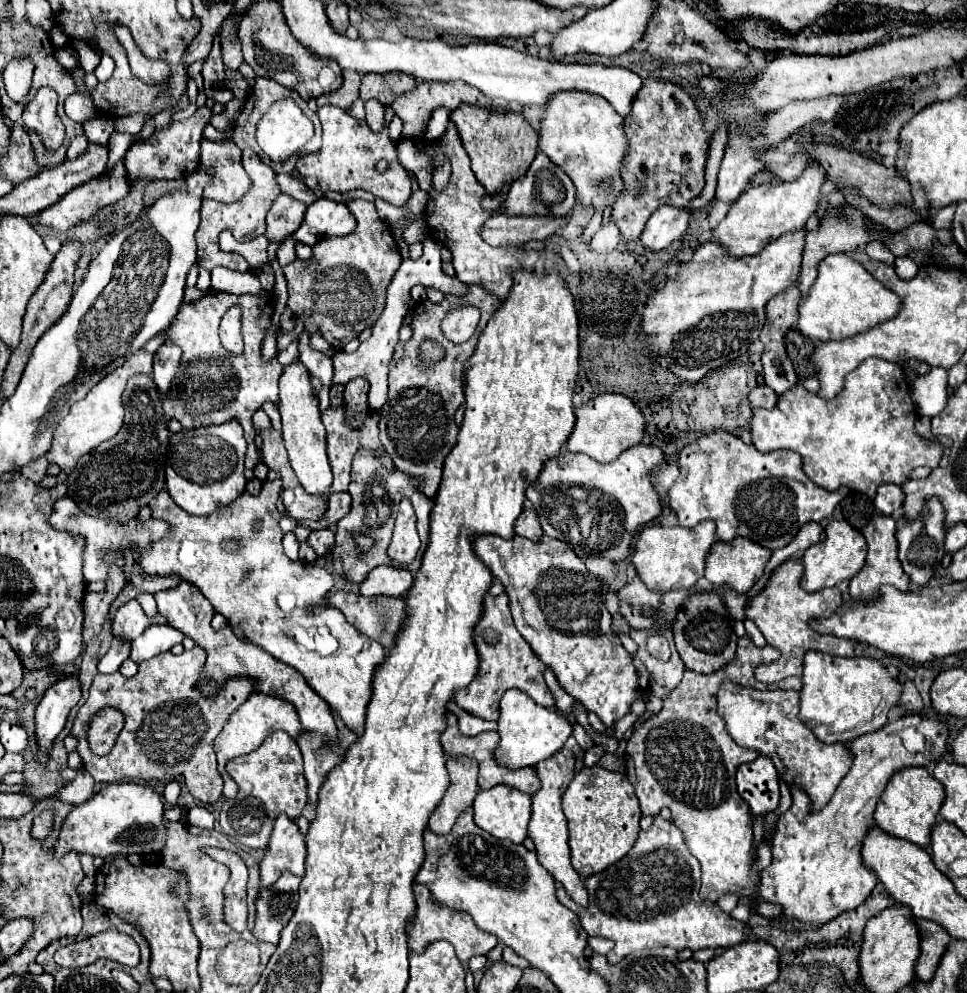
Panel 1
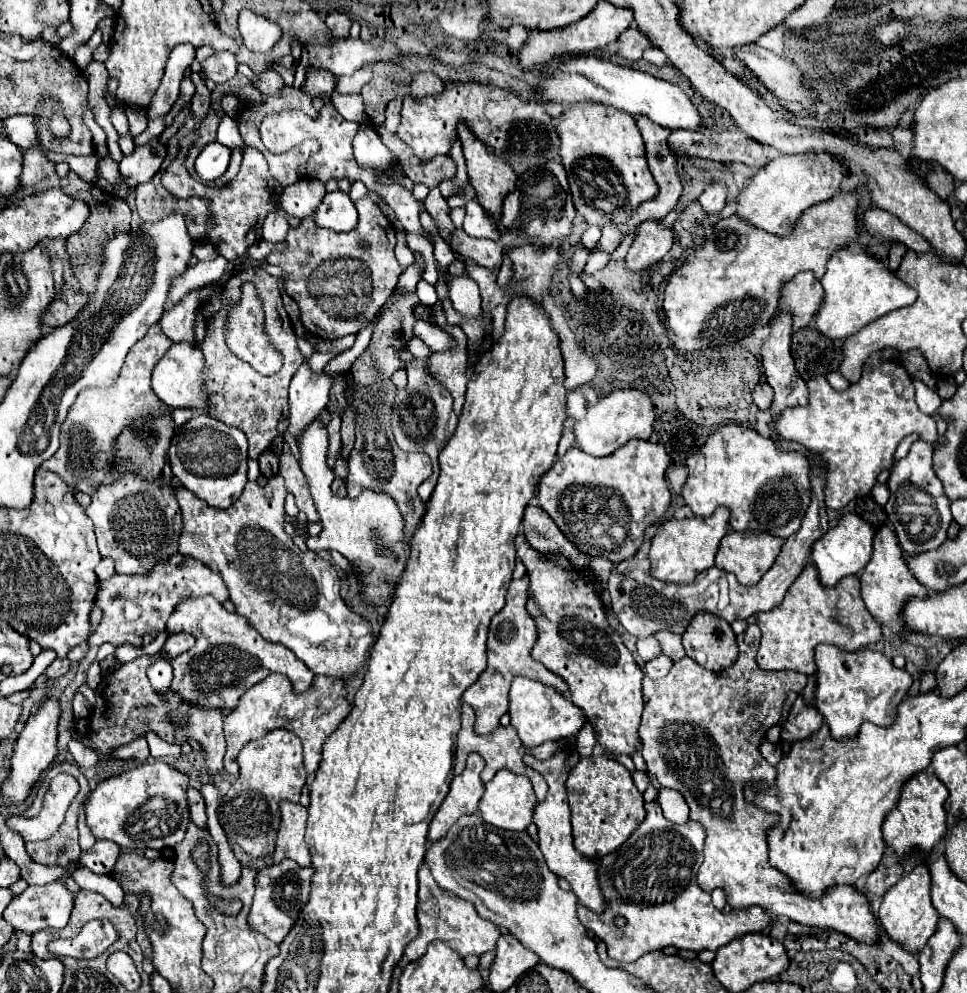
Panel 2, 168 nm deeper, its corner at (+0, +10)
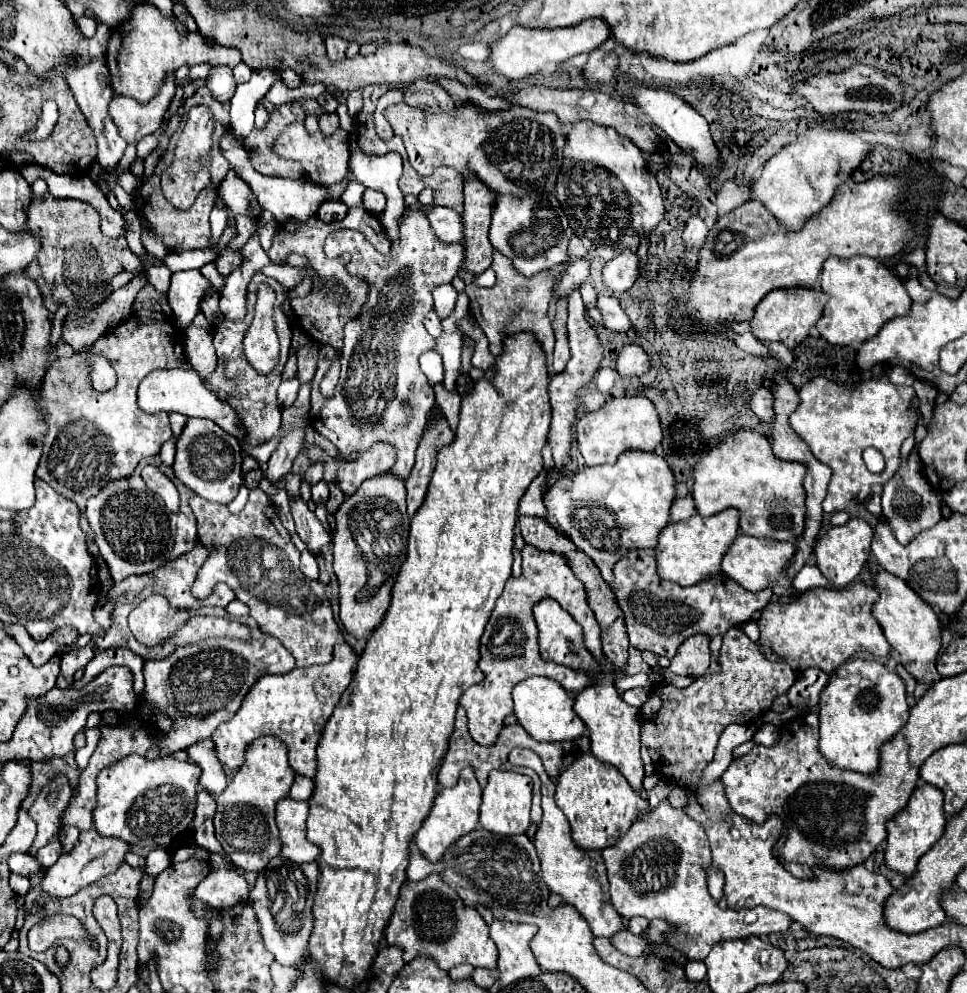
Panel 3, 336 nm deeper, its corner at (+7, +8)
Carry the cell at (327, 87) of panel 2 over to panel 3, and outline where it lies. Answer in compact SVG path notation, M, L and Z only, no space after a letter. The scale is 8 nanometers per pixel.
M331 92L321 94L321 96L317 98L317 102L319 102L319 106L321 106L325 112L335 112L335 110L337 110L337 106L339 106L337 98L335 98Z

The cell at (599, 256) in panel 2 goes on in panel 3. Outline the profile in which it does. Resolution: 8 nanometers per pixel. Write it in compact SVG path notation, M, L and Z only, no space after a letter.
M575 288L569 294L569 318L567 318L567 334L569 334L569 346L571 346L571 360L565 366L563 372L555 374L549 384L549 396L551 396L551 408L553 408L553 420L549 430L549 446L553 448L553 462L557 468L569 462L569 446L571 446L571 424L575 420L577 410L577 396L585 384L589 384L593 372L599 368L603 358L603 348L599 344L599 338L591 324L587 322L585 304L581 300L579 288Z

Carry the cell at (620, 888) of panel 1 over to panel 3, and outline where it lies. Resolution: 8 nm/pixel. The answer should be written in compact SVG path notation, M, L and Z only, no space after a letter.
M661 802L653 812L649 820L637 820L631 830L613 846L605 848L601 852L607 876L611 884L611 900L615 910L623 920L631 920L635 916L643 916L647 920L665 920L669 922L669 932L665 936L665 944L683 952L689 960L705 960L709 950L725 940L735 938L747 938L747 936L763 936L773 932L785 932L791 924L791 918L785 914L771 910L771 908L721 910L717 902L707 892L707 862L711 858L711 850L707 846L707 836L703 832L703 826L699 822L687 818L681 808L671 808L667 802Z

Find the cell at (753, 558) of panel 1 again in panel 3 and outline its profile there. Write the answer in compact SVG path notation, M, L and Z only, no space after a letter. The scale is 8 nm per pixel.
M739 534L729 548L731 550L727 550L721 560L721 570L733 582L737 582L739 586L743 586L749 592L759 592L769 586L769 588L773 588L773 592L777 596L793 594L791 578L781 574L783 568L789 564L791 556L795 554L795 546L791 542L779 542L779 540L771 540L771 538L755 538L755 536Z

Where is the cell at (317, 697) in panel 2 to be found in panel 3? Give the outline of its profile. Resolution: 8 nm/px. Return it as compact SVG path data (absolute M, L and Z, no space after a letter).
M349 644L335 646L335 662L325 666L295 668L289 674L261 676L247 692L237 714L231 720L223 722L219 730L215 730L211 736L211 740L215 742L219 762L231 770L239 768L243 764L243 752L249 742L253 742L259 736L279 736L289 748L289 766L293 768L293 772L313 778L315 748L319 742L319 734L353 676L355 652L351 648L349 654L349 648L351 648Z

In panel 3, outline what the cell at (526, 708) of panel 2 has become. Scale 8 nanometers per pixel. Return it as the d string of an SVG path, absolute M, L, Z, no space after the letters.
M533 676L519 682L513 688L513 702L515 702L515 716L517 724L527 730L527 734L537 742L563 742L575 740L585 732L581 718L573 712L573 694L565 692L559 682L551 678Z

